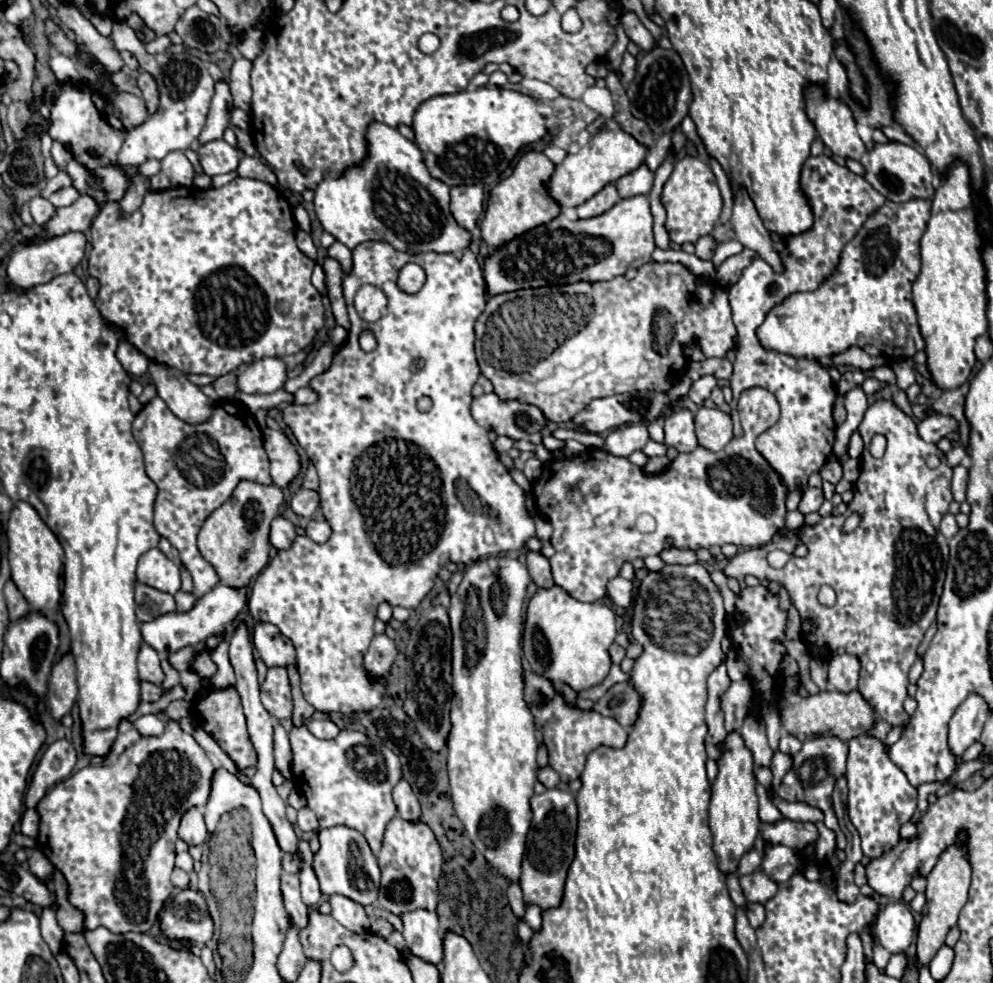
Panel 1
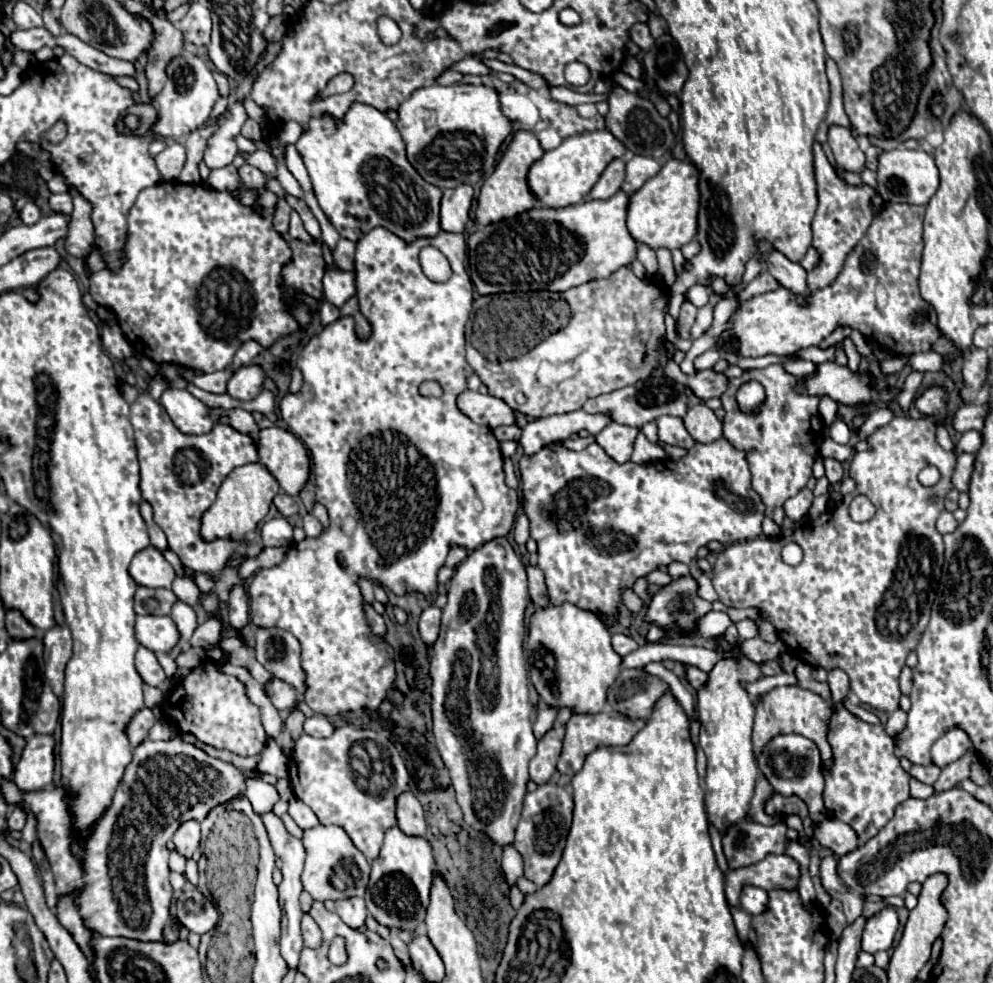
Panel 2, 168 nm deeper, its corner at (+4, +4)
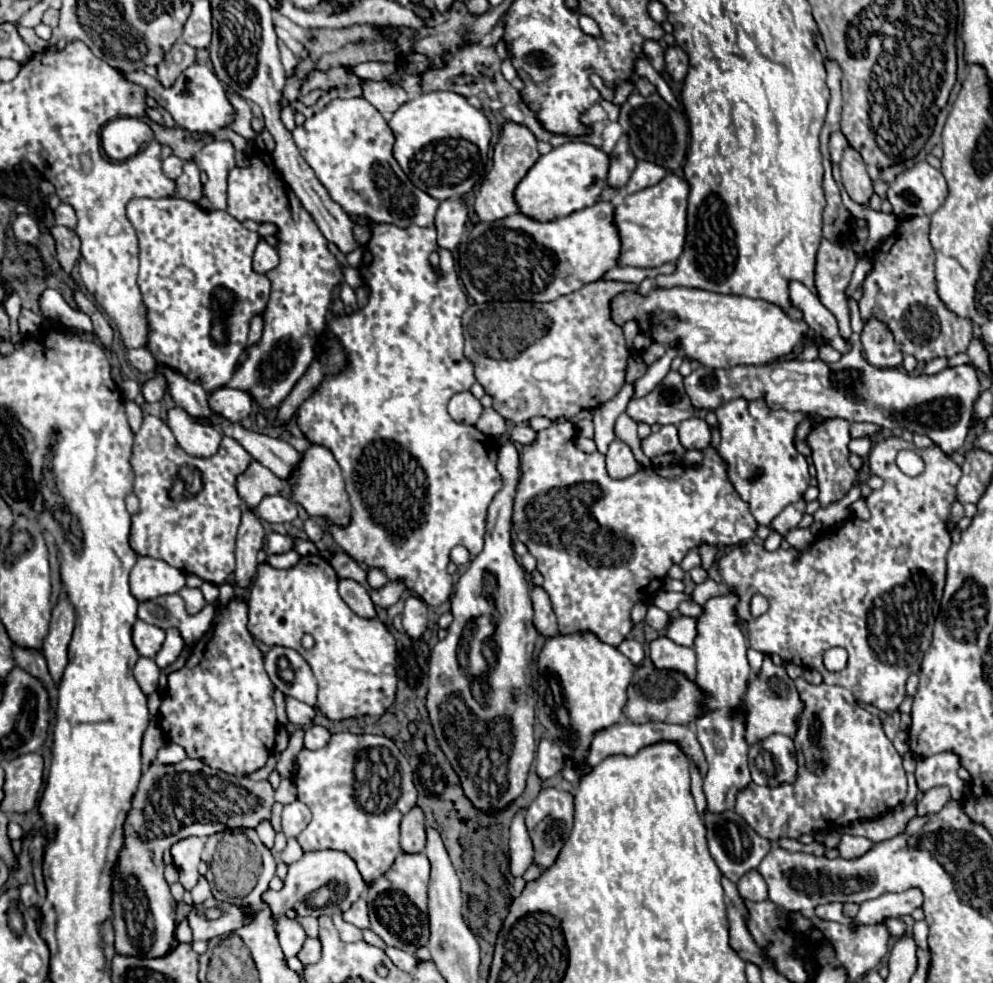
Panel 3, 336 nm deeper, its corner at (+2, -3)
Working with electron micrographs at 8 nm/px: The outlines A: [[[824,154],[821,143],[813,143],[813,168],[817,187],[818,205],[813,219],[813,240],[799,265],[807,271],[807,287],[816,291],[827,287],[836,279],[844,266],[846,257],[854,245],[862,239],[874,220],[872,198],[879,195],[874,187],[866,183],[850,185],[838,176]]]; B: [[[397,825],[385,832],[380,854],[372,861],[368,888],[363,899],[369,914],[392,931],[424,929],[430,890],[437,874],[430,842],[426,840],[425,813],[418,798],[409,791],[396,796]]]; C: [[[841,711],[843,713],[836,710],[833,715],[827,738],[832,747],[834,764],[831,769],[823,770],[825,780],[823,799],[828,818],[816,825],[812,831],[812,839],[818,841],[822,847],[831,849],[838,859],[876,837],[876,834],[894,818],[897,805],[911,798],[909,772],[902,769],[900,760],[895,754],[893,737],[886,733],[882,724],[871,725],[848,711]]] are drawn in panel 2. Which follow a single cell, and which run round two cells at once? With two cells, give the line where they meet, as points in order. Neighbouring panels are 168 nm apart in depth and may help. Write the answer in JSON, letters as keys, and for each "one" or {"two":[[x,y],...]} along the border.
{"A":{"two":[[810,246],[818,254],[818,260],[807,272]]},"B":{"two":[[397,823],[397,826],[407,834],[424,836]]},"C":{"two":[[828,817],[843,820],[854,831],[859,844]]}}

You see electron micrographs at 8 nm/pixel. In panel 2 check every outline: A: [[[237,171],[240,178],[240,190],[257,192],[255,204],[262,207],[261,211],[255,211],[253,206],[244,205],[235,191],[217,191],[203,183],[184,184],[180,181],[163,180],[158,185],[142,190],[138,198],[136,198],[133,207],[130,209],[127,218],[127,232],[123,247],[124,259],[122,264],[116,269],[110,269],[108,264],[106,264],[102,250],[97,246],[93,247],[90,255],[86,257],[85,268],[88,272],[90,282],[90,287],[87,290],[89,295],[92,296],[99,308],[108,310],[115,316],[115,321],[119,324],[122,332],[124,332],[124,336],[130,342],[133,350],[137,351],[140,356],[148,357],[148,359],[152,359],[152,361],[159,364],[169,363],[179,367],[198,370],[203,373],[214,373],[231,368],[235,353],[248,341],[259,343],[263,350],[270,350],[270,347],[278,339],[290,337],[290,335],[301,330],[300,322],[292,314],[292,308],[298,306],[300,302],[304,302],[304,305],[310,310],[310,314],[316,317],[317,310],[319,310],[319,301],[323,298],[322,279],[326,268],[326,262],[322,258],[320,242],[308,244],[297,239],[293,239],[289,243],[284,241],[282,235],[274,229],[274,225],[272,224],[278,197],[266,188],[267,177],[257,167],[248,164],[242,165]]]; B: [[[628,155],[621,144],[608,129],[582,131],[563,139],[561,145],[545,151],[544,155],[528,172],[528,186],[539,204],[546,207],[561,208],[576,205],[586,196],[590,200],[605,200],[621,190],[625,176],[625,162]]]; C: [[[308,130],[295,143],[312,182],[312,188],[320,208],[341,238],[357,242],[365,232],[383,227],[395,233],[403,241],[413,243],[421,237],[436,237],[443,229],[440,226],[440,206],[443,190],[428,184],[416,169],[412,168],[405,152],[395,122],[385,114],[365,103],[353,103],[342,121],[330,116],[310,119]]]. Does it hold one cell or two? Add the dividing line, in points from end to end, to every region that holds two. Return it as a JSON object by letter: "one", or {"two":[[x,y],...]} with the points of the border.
{"A":{"two":[[289,243],[291,258],[282,268],[283,282],[311,295],[318,302]]},"B":{"two":[[623,158],[614,158],[603,169],[588,195]]},"C":"one"}

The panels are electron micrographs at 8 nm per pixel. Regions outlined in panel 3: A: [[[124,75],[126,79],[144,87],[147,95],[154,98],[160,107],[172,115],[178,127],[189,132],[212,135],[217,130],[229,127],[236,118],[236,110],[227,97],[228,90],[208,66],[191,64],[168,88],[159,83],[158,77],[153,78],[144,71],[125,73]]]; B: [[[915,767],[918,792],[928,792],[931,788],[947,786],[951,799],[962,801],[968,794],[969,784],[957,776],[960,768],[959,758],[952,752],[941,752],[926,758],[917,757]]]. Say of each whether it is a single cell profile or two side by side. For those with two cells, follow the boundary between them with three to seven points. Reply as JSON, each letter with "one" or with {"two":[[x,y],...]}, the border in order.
{"A":"one","B":"one"}

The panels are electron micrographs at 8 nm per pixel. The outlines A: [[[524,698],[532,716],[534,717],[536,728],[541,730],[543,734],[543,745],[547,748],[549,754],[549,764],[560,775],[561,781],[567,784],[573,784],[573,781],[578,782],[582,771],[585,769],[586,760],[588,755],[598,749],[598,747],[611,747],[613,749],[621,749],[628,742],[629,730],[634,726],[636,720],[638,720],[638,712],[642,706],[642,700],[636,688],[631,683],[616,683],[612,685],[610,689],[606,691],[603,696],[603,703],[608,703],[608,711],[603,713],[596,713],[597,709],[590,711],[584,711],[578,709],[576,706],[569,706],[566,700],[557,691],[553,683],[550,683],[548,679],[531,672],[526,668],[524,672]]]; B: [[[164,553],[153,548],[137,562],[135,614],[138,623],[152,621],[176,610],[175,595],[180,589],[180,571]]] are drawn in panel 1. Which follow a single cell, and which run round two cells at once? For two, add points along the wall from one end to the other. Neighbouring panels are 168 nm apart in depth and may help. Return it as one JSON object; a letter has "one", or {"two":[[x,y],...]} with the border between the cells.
{"A":{"two":[[605,714],[615,718],[628,730]]},"B":{"two":[[137,582],[169,592],[172,595]]}}

